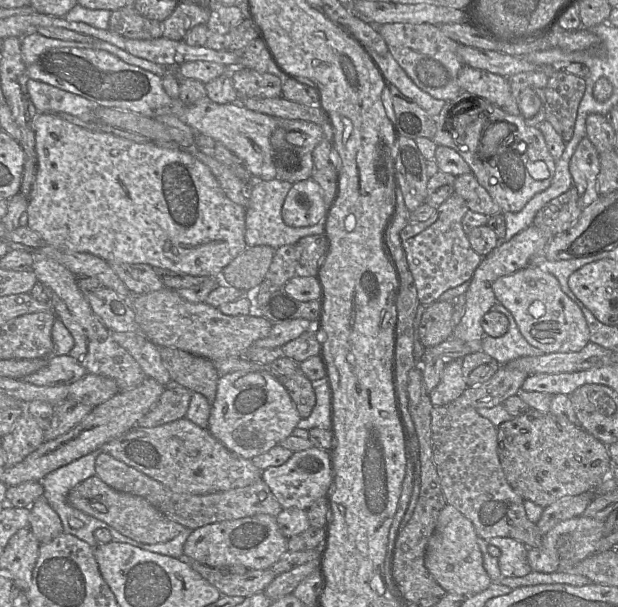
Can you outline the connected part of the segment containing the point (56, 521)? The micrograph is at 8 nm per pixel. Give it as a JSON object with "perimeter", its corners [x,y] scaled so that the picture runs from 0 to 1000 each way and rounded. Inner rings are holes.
{"perimeter":[[[71,819],[60,822],[47,842],[47,868],[66,896],[104,876],[99,855]]]}

